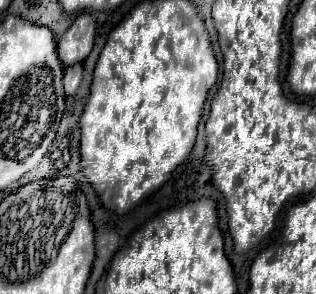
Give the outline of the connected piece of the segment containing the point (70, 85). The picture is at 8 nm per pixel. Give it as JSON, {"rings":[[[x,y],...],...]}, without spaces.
{"rings":[[[73,64],[69,68],[65,68],[65,76],[63,76],[63,86],[65,86],[65,94],[73,96],[81,84],[81,76],[83,76],[83,66],[81,64]]]}

